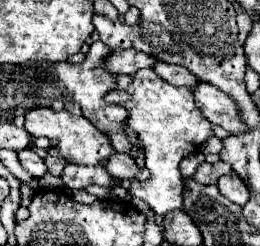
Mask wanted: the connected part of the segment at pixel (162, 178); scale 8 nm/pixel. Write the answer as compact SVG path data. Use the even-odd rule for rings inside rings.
M151 68L137 72L127 92L131 96L123 104L129 110L127 124L139 134L143 146L147 148L145 168L149 170L149 180L131 182L129 192L147 202L155 214L165 216L167 212L183 206L183 178L179 174L179 162L191 152L197 152L199 146L213 136L213 126L205 120L205 116L201 116L191 90L167 84Z

